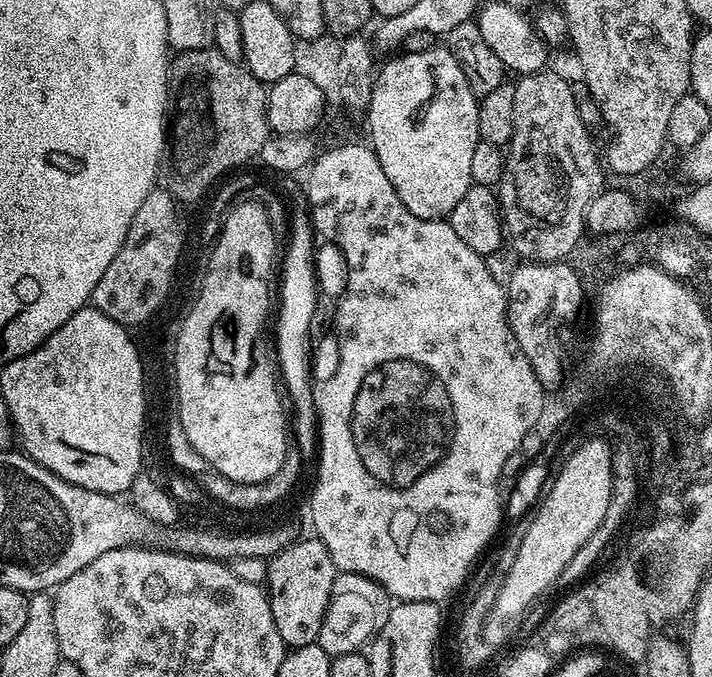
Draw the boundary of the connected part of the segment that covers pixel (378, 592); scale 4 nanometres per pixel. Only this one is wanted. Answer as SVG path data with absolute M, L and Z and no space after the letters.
M340 572L334 578L334 586L330 586L330 602L326 606L322 630L316 643L320 644L322 650L326 650L326 654L330 657L359 652L375 639L385 626L393 605L393 597L369 576Z

